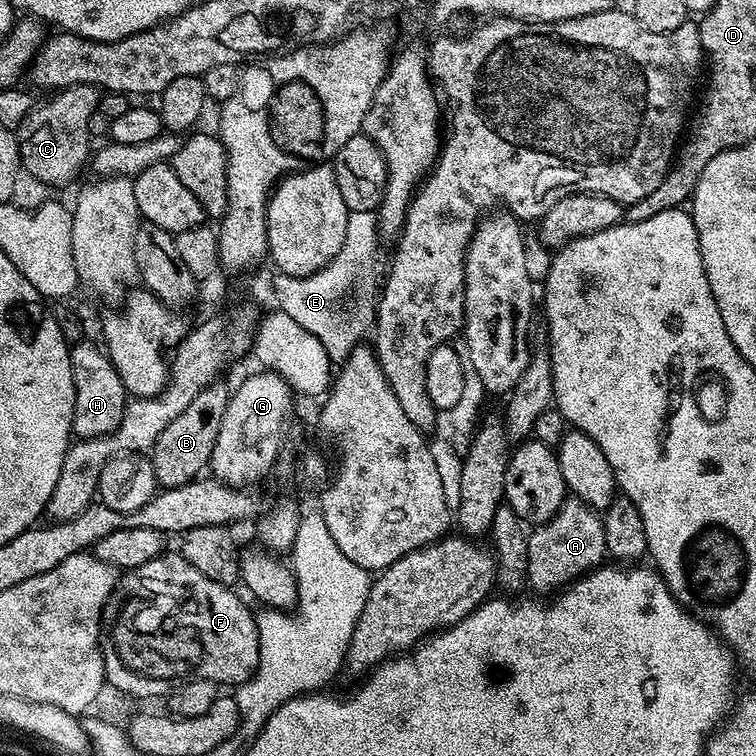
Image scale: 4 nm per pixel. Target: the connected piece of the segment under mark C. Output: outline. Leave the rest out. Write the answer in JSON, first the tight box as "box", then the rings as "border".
{"box":[14,84,98,184],"border":[[[87,84],[61,88],[53,96],[56,97],[46,101],[41,108],[29,111],[14,133],[20,152],[20,166],[25,173],[28,171],[44,184],[68,184],[90,160],[87,123],[98,111],[98,92]]]}

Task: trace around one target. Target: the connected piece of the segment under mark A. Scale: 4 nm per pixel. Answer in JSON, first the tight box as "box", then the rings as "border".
{"box":[527,499,607,594],"border":[[[565,499],[563,506],[545,524],[535,525],[528,533],[527,587],[532,587],[536,594],[563,590],[581,576],[588,575],[593,568],[601,567],[607,556],[601,513],[578,499]]]}

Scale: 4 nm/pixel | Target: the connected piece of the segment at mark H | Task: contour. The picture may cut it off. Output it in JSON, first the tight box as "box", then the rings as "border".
{"box":[69,338,130,440],"border":[[[91,338],[79,340],[69,347],[70,370],[74,378],[74,414],[72,431],[79,439],[93,440],[96,436],[108,436],[122,422],[124,405],[130,397],[124,391],[124,383],[107,351]]]}

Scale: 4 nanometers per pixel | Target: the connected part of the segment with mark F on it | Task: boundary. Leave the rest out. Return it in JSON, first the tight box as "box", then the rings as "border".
{"box":[102,550,260,700],"border":[[[171,550],[165,551],[158,558],[154,558],[150,562],[146,562],[142,566],[138,566],[137,568],[127,569],[127,571],[125,571],[123,575],[119,577],[119,580],[116,584],[116,588],[110,594],[108,601],[105,602],[104,606],[103,619],[102,619],[102,651],[105,660],[105,681],[107,681],[107,683],[111,686],[113,684],[113,686],[116,687],[118,691],[125,692],[125,694],[128,696],[133,696],[133,698],[136,700],[150,699],[152,696],[152,687],[154,687],[155,684],[162,683],[163,680],[176,680],[176,679],[184,680],[180,682],[188,682],[193,680],[202,680],[205,682],[211,682],[211,680],[213,680],[213,682],[216,684],[232,684],[231,686],[239,686],[241,684],[246,683],[246,681],[250,677],[255,676],[256,667],[258,666],[258,662],[260,661],[260,647],[258,646],[258,634],[260,632],[256,628],[256,616],[254,615],[254,612],[251,612],[251,610],[248,609],[247,606],[244,605],[243,602],[240,601],[239,598],[236,597],[234,593],[232,593],[232,591],[233,589],[229,587],[229,585],[220,584],[217,581],[212,581],[210,578],[206,578],[205,574],[202,574],[201,571],[196,570],[194,566],[192,566],[184,556],[182,556],[181,554],[177,554],[175,551],[174,553],[172,553]]]}

